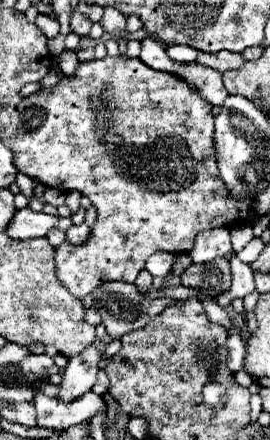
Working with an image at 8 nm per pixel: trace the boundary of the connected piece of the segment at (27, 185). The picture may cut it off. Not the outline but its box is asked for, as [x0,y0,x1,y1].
[16,173,36,201]

